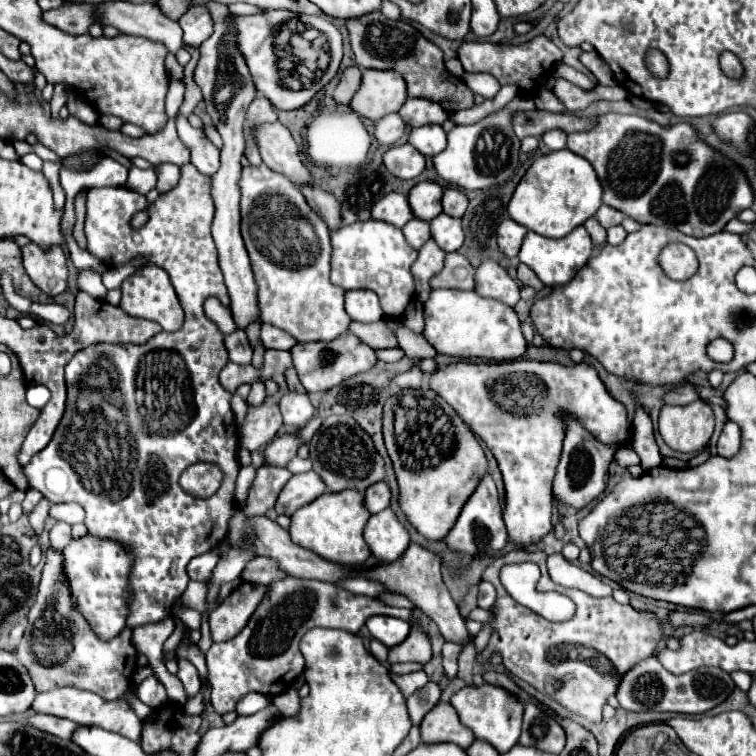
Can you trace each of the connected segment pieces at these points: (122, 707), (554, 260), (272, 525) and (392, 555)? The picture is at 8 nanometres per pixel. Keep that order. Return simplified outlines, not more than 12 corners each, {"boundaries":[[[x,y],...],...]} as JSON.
{"boundaries":[[[64,688],[36,694],[36,714],[140,740],[142,724],[126,698]],[[578,226],[558,240],[528,232],[518,258],[546,286],[568,284],[592,254]],[[236,512],[228,542],[278,560],[292,576],[340,580],[348,566],[330,564],[292,544],[266,516]],[[390,508],[368,518],[364,540],[380,564],[410,544]]]}

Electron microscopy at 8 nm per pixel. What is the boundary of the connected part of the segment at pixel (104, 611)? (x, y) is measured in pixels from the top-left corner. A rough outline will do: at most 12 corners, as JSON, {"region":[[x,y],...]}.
{"region":[[96,536],[64,548],[72,600],[100,640],[126,620],[130,554]]}

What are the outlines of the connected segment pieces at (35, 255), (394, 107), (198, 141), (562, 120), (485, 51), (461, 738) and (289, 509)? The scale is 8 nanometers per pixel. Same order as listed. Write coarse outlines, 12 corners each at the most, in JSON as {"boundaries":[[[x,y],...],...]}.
{"boundaries":[[[60,246],[21,247],[24,270],[46,294],[68,288]],[[362,70],[350,108],[372,122],[398,112],[406,82],[394,70]],[[176,118],[180,140],[200,174],[220,168],[220,150],[202,128]],[[542,110],[512,114],[520,140],[560,128],[592,128],[594,116],[576,118]],[[548,36],[518,46],[468,40],[466,72],[524,92],[564,58]],[[438,704],[420,722],[424,744],[468,748],[474,734],[450,704]],[[314,470],[294,474],[274,510],[292,516],[326,492]]]}

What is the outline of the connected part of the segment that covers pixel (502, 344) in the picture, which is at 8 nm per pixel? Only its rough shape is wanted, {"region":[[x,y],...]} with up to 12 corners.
{"region":[[432,290],[422,334],[438,354],[508,362],[516,312],[474,290]]}

